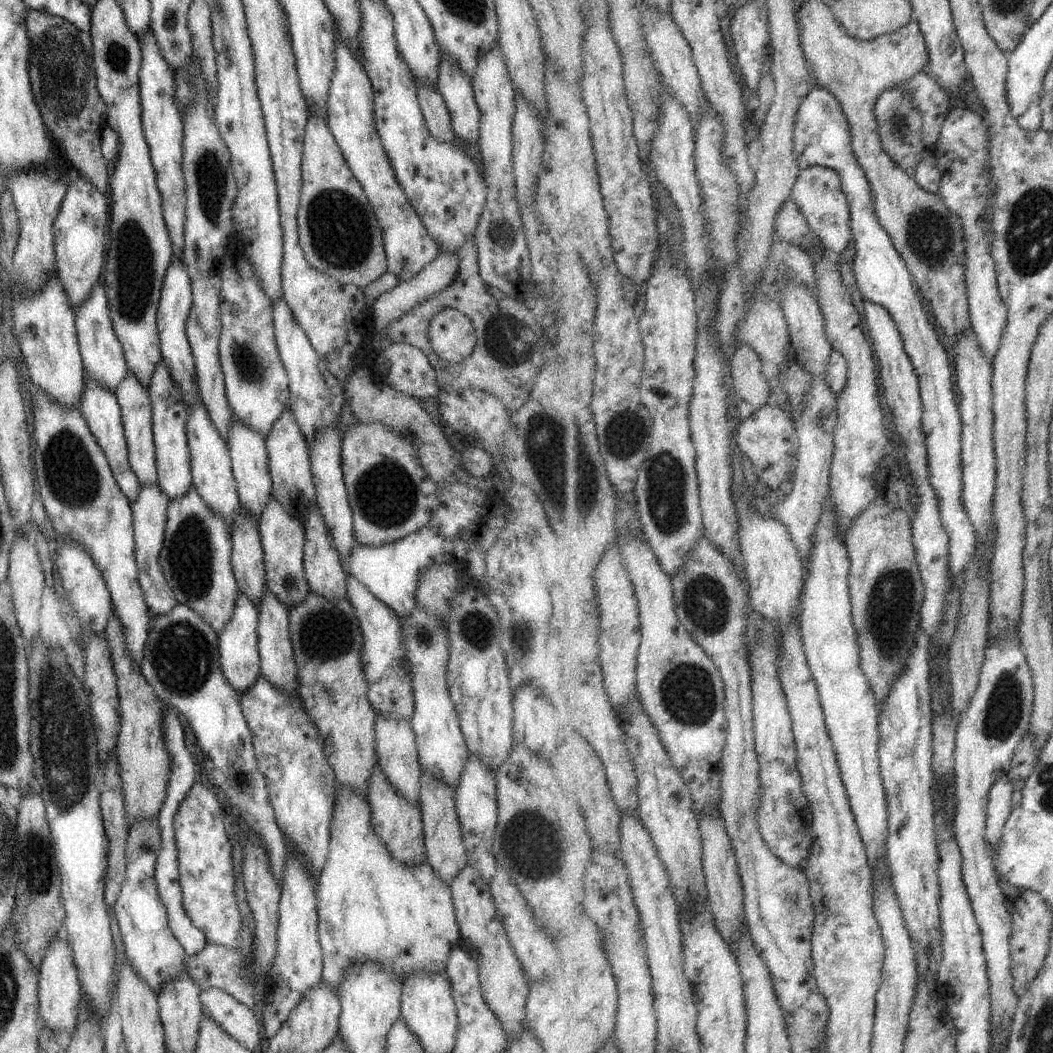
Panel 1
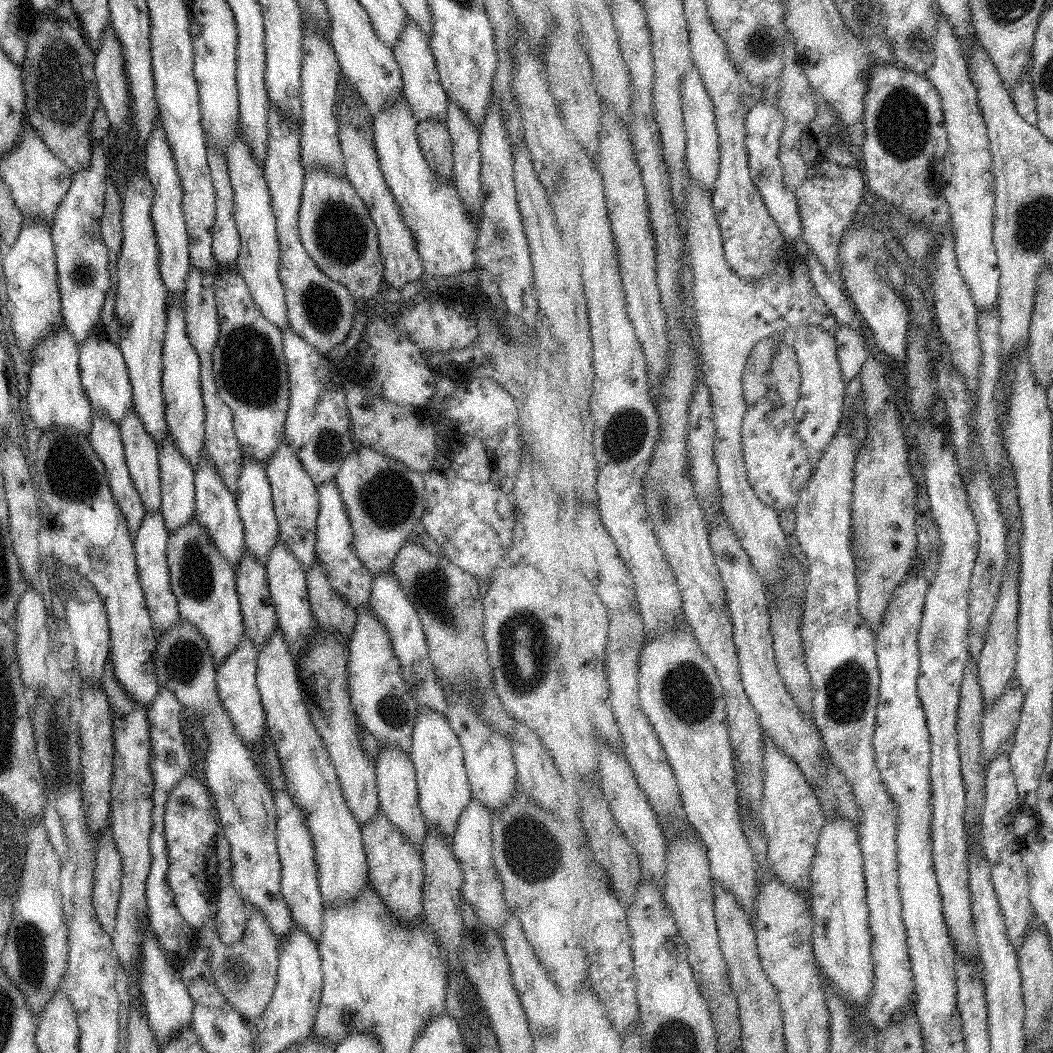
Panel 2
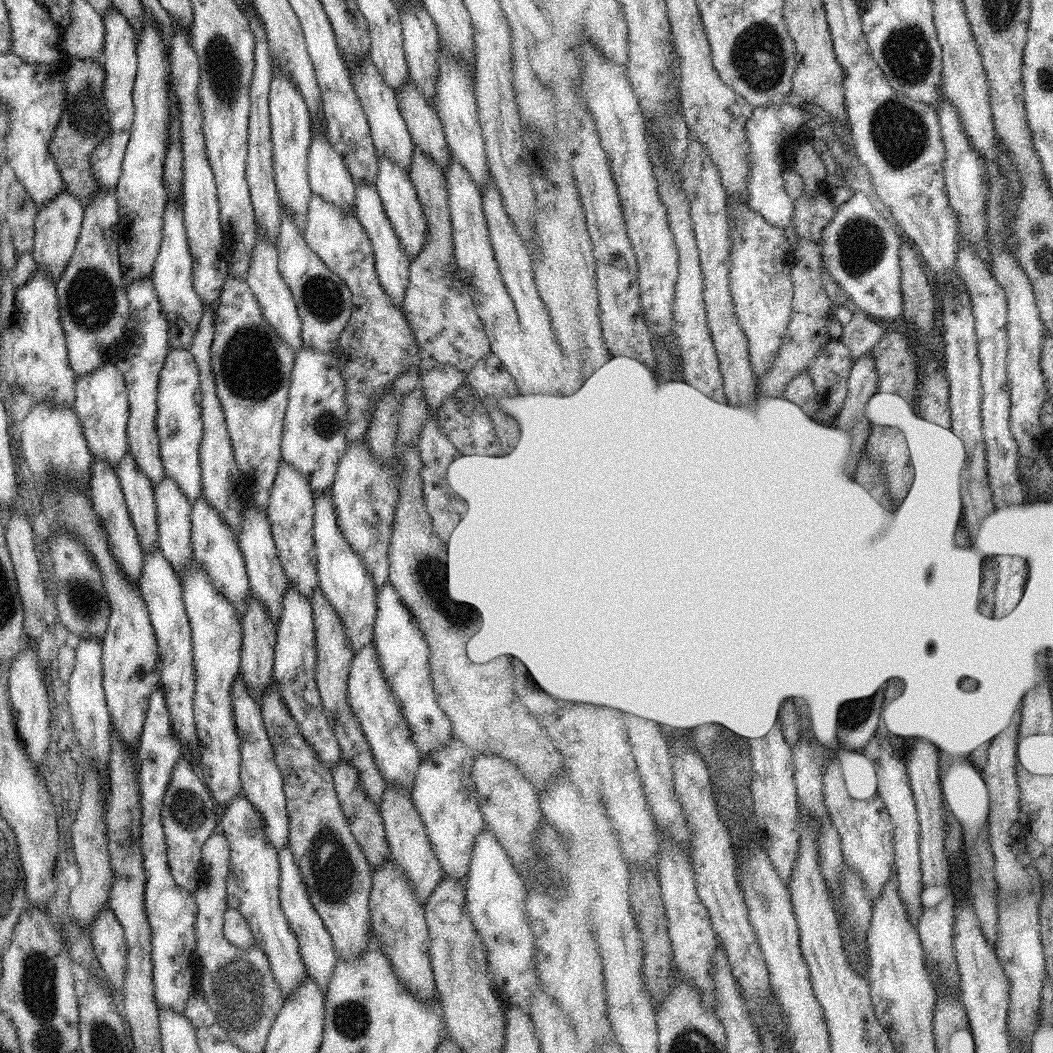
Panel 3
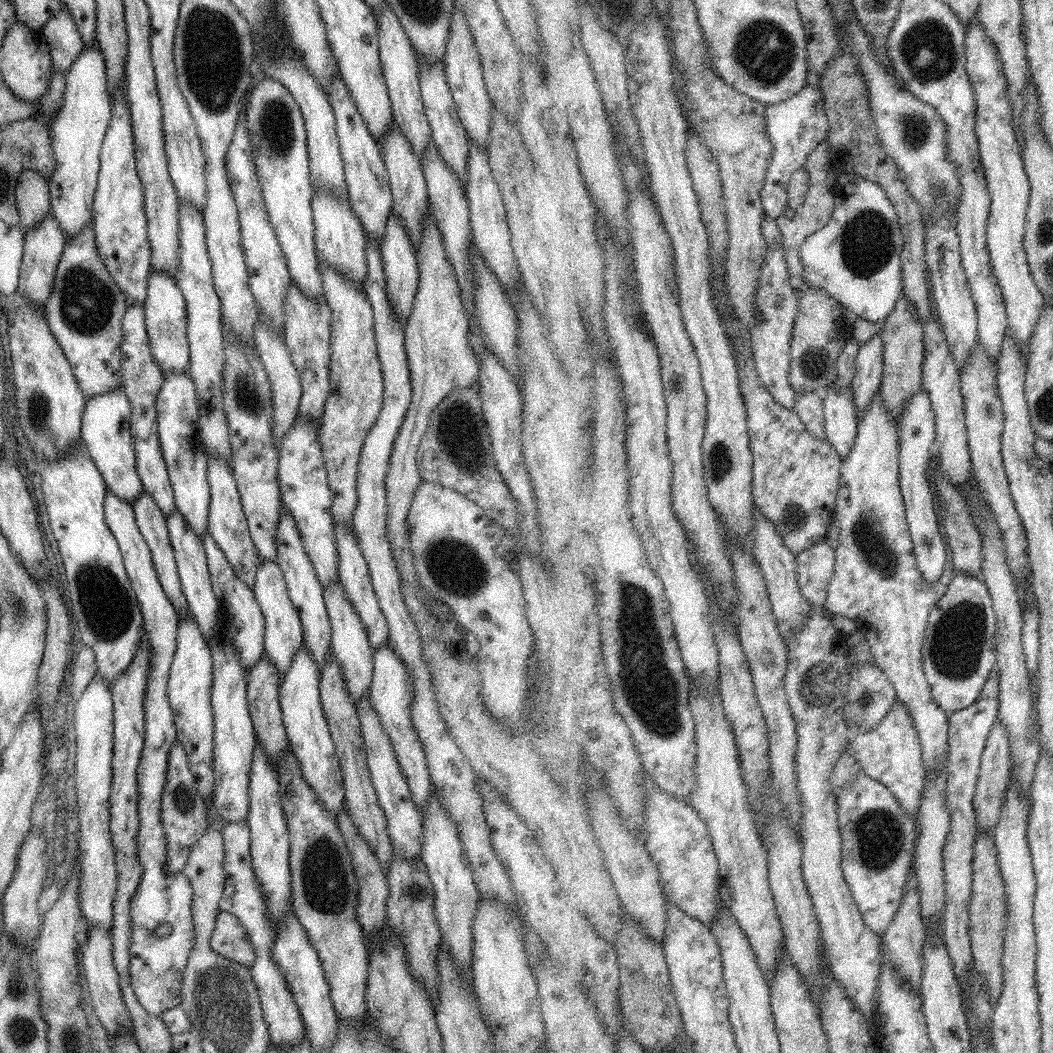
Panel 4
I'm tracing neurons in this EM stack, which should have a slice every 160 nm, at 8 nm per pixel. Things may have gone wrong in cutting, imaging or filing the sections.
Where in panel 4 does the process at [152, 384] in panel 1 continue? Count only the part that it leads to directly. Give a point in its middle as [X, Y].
[194, 579]

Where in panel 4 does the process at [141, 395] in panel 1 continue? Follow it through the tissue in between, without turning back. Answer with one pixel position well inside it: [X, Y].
[151, 524]

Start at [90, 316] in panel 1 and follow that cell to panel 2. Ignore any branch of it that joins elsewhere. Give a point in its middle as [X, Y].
[104, 377]

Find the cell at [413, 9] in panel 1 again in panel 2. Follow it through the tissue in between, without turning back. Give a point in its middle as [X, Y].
[421, 86]

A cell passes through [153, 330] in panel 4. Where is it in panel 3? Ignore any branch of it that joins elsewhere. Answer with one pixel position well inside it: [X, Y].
[171, 273]

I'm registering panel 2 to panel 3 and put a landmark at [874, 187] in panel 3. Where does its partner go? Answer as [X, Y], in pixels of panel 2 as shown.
[879, 182]

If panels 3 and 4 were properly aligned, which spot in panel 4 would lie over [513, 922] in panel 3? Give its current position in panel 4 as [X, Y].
[503, 931]

